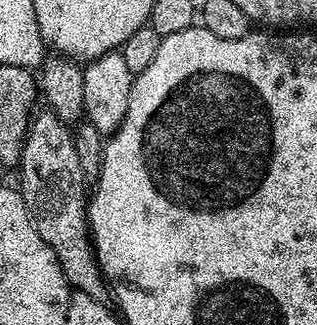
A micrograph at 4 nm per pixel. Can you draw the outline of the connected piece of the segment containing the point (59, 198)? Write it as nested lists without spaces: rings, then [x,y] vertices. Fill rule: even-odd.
[[[50,111],[36,112],[31,118],[31,126],[27,128],[27,138],[23,140],[23,154],[19,156],[17,172],[17,188],[25,199],[25,207],[29,207],[29,215],[37,227],[37,235],[41,235],[41,239],[45,239],[49,247],[53,247],[72,290],[103,301],[108,296],[109,286],[99,266],[99,260],[95,258],[95,247],[91,243],[91,231],[87,223],[89,193],[88,190],[83,190],[85,182],[81,175],[81,162],[77,159],[75,134],[69,128],[68,122]]]

